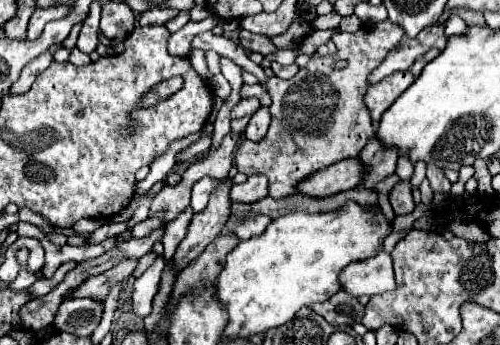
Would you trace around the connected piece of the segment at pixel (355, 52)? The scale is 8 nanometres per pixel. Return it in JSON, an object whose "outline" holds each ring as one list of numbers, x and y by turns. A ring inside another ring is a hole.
{"outline":[[382,20,376,24,364,24,360,30,346,34,336,32,334,42,338,48,336,56,314,56,304,68,298,70,296,76,290,80,282,80,278,76,268,78,264,68,254,64,246,50,236,44,228,36,216,36,212,32,198,34,192,44,194,48,212,50,222,58,236,62,240,68,252,72,258,82,262,82,270,96,270,114,272,124,266,136,260,142,242,140,236,148,234,162,238,172,252,176,264,174,270,182,270,196,282,198,296,194,296,184,304,180,314,170,326,168,346,158,356,158,360,150,366,146,370,136,374,136,374,124,370,118,370,110,364,106,364,94,368,90,368,76,382,60,388,56,390,50,396,48,404,30,390,20],[344,60,344,68,334,68,336,62]]}

